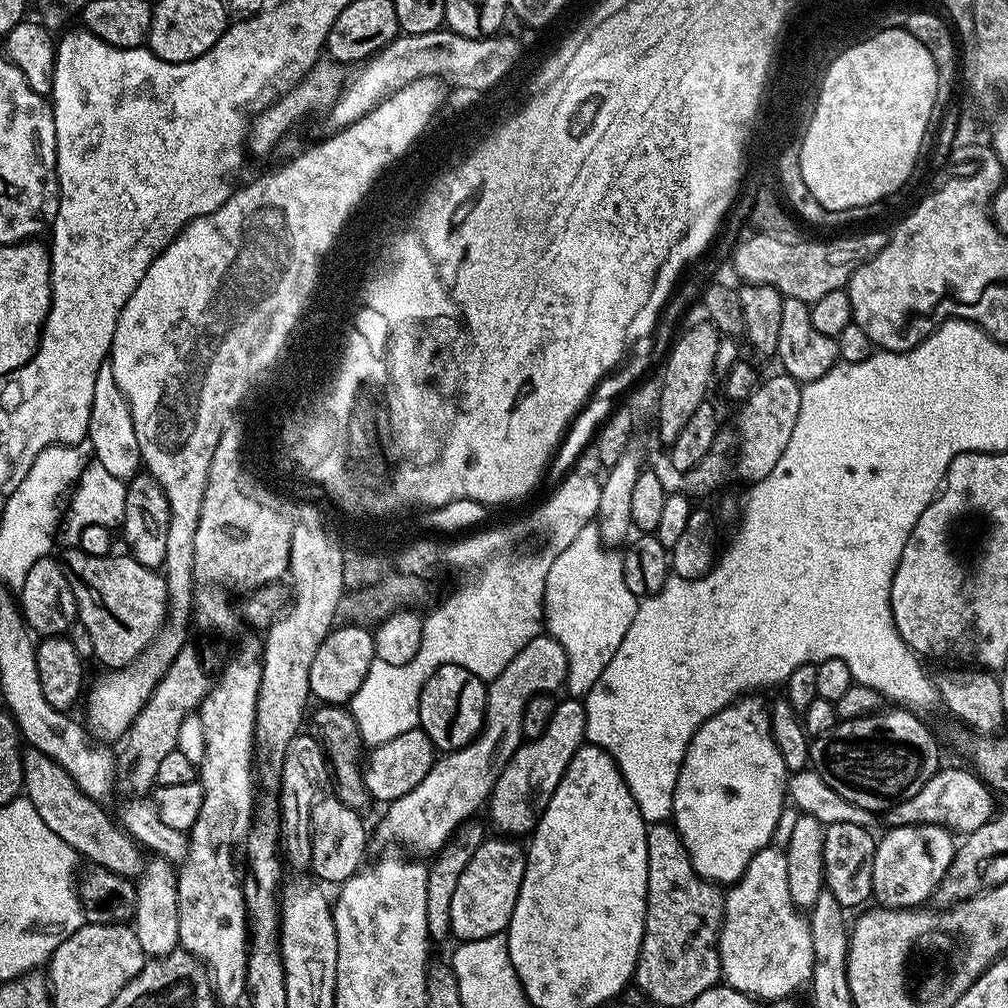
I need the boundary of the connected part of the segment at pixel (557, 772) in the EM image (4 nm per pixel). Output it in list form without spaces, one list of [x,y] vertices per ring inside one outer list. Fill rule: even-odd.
[[[561,699],[550,718],[547,730],[538,738],[521,743],[494,786],[490,809],[492,808],[492,824],[497,828],[497,833],[509,838],[520,838],[523,832],[528,834],[535,829],[554,790],[558,790],[558,782],[566,766],[574,758],[576,751],[584,747],[587,735],[583,699]]]

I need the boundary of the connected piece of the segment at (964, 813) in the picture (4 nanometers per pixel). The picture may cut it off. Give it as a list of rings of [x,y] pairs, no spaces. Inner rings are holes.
[[[941,767],[914,798],[894,804],[887,809],[888,824],[893,828],[901,828],[907,824],[939,824],[953,833],[967,834],[978,830],[988,823],[994,815],[992,808],[993,793],[989,791],[983,780],[971,771],[963,772],[960,768]]]

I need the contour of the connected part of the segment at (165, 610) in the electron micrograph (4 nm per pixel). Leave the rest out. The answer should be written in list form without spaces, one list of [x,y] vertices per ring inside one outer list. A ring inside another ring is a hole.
[[[68,546],[64,556],[62,555],[62,563],[69,577],[77,585],[85,584],[100,599],[101,610],[109,612],[128,631],[128,633],[99,631],[95,633],[95,659],[101,665],[107,660],[133,663],[143,653],[140,651],[161,635],[169,615],[168,586],[163,575],[155,568],[142,566],[132,559],[131,555],[116,555],[91,556],[78,546]]]

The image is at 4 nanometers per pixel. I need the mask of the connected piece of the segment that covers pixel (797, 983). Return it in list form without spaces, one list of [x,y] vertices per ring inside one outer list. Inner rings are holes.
[[[769,846],[762,849],[751,862],[748,863],[748,868],[744,871],[744,877],[737,880],[735,884],[727,889],[724,897],[724,923],[720,930],[720,967],[723,979],[726,981],[727,987],[736,988],[740,992],[745,992],[748,996],[755,998],[757,1001],[771,1002],[773,1000],[787,1000],[795,997],[795,992],[803,986],[804,983],[813,979],[813,968],[816,965],[816,954],[814,952],[814,942],[812,941],[812,929],[809,921],[802,917],[801,909],[796,907],[792,901],[790,894],[790,882],[788,881],[788,857],[783,851],[780,852],[776,846]]]

